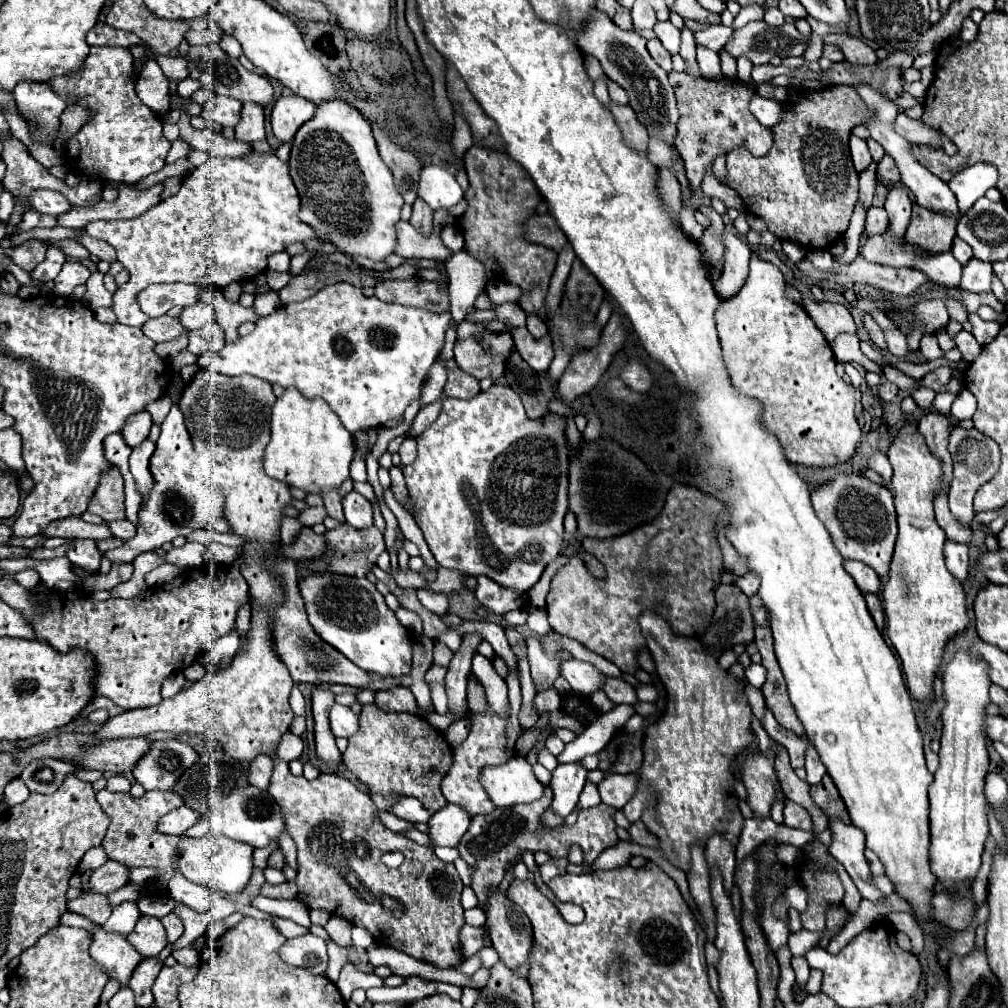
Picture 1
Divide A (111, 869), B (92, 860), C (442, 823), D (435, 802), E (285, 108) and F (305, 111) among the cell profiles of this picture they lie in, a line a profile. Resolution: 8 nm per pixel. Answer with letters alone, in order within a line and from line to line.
A
B
C
D
E F

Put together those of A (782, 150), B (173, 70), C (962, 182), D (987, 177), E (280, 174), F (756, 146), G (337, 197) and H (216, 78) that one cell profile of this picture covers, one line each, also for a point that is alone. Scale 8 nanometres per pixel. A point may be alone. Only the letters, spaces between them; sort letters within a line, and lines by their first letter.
A
B
C D
E
F
G
H

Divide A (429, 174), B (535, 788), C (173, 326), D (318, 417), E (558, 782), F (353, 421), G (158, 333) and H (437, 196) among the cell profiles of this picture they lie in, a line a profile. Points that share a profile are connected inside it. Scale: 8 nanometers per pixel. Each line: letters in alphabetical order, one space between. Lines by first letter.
A H
B
C G
D
E
F

